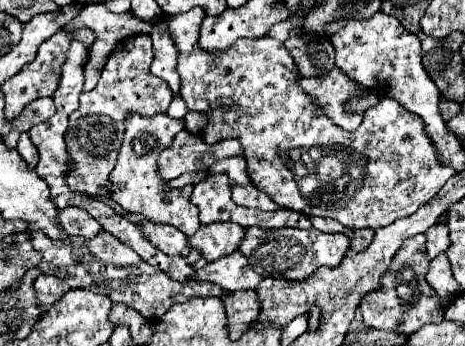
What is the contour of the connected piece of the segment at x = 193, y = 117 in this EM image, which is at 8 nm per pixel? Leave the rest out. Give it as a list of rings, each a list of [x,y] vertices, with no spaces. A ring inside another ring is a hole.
[[[188,112],[186,114],[186,130],[192,132],[192,134],[200,134],[202,128],[204,128],[204,114]]]

